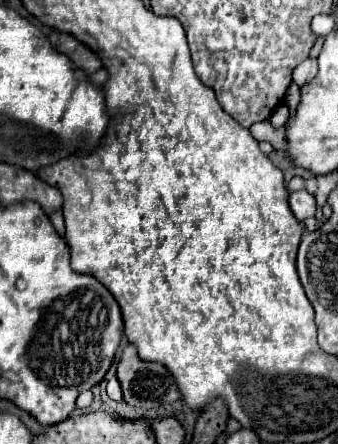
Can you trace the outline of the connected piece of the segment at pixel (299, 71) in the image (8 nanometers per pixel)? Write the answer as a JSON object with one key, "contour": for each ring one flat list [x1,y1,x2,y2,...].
{"contour":[[305,59,303,63,299,63,295,69,293,69,293,81,303,87,305,83,309,83,313,77,317,75,317,59]]}

